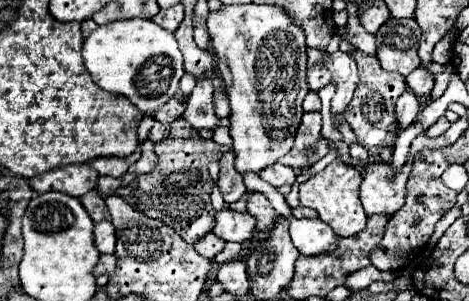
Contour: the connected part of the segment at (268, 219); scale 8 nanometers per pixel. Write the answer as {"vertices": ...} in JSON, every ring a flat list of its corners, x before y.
{"vertices":[[253,193,247,199,247,211,257,219,257,231,273,229,273,225,277,221,277,213,263,193]]}

